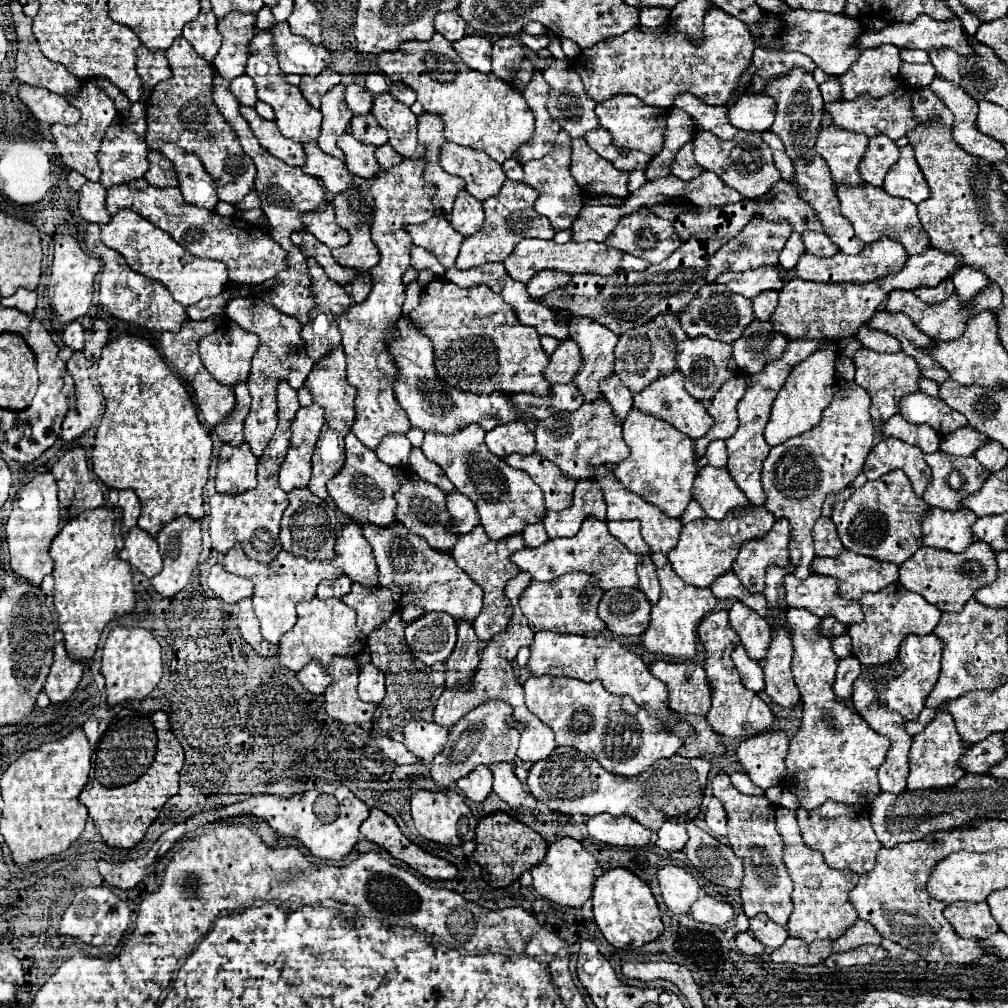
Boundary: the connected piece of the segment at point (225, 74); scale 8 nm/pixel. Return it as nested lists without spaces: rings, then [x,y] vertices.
[[[233,11],[221,19],[217,19],[217,29],[223,37],[223,45],[213,59],[219,75],[227,81],[245,73],[249,43],[255,35],[257,17],[241,11]]]

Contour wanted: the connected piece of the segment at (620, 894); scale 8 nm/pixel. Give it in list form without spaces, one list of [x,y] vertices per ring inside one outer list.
[[[611,869],[605,871],[593,889],[593,913],[595,923],[599,925],[603,937],[613,947],[631,945],[635,949],[643,947],[645,943],[655,941],[663,933],[663,923],[659,915],[659,907],[647,883],[643,883],[635,873],[627,869]]]

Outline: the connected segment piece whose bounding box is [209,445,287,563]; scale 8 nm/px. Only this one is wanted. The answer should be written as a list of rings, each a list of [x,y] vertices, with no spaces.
[[[271,445],[259,457],[259,467],[257,467],[259,483],[253,491],[245,491],[241,495],[213,493],[209,497],[209,519],[211,519],[209,529],[211,529],[213,547],[217,551],[229,551],[233,543],[241,543],[245,555],[255,561],[271,563],[277,557],[277,553],[281,551],[279,521],[287,507],[287,493],[277,483],[283,457],[285,457],[285,451],[281,451],[281,447]]]

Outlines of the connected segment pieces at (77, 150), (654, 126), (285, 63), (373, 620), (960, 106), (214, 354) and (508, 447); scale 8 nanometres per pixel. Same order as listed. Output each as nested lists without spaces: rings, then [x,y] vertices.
[[[93,79],[81,81],[79,87],[79,95],[67,97],[67,101],[77,107],[81,111],[81,121],[77,125],[51,125],[51,135],[53,141],[59,149],[59,155],[63,159],[63,163],[71,169],[75,169],[77,173],[81,173],[83,177],[87,177],[89,181],[99,181],[99,161],[97,161],[97,153],[99,153],[99,143],[105,135],[105,129],[111,125],[113,117],[117,115],[115,103],[113,99],[101,89],[101,85]]]
[[[615,95],[607,101],[597,103],[595,115],[599,119],[599,125],[605,127],[613,143],[617,147],[629,147],[629,149],[639,149],[651,157],[655,157],[661,147],[663,147],[663,133],[665,133],[665,119],[667,119],[667,109],[661,107],[651,107],[641,103],[635,95]]]
[[[275,23],[271,27],[271,35],[273,51],[277,53],[283,73],[315,77],[323,67],[329,65],[331,53],[321,45],[309,43],[309,39],[293,35],[289,31],[289,23]]]
[[[353,583],[349,595],[343,597],[343,603],[357,611],[357,619],[359,619],[357,627],[365,635],[369,635],[379,625],[383,625],[389,619],[389,615],[393,615],[395,611],[391,591],[385,587],[373,589],[373,587],[363,587],[359,583]]]
[[[941,77],[933,79],[931,89],[955,115],[953,139],[961,149],[965,149],[969,155],[985,159],[991,165],[1005,159],[1007,149],[1003,147],[1003,143],[977,131],[977,127],[975,127],[977,101],[971,95],[967,95],[963,89],[959,89],[957,85],[953,85]]]
[[[227,319],[225,323],[219,325],[219,329],[213,335],[207,335],[205,339],[201,339],[199,353],[201,353],[201,361],[207,367],[207,371],[219,383],[223,383],[227,387],[233,387],[241,381],[247,381],[249,369],[251,369],[251,359],[257,353],[257,347],[259,347],[259,337],[257,335],[243,331],[237,323]]]
[[[523,421],[497,425],[485,435],[485,443],[489,451],[495,453],[497,457],[505,457],[511,453],[521,453],[521,455],[535,453],[535,437]]]

